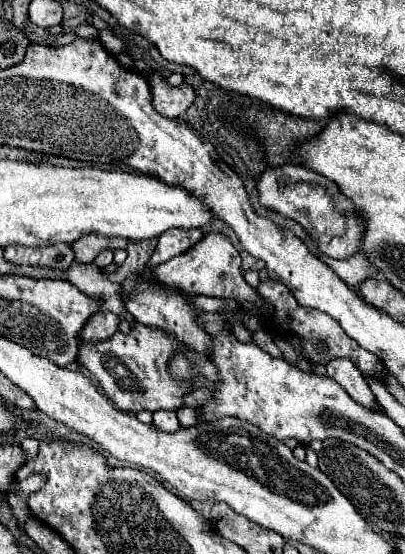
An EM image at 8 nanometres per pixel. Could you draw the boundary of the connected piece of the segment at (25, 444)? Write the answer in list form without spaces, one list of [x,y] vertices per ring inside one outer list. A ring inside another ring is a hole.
[[[26,437],[21,442],[21,448],[26,460],[33,459],[39,451],[39,441],[32,437]]]

